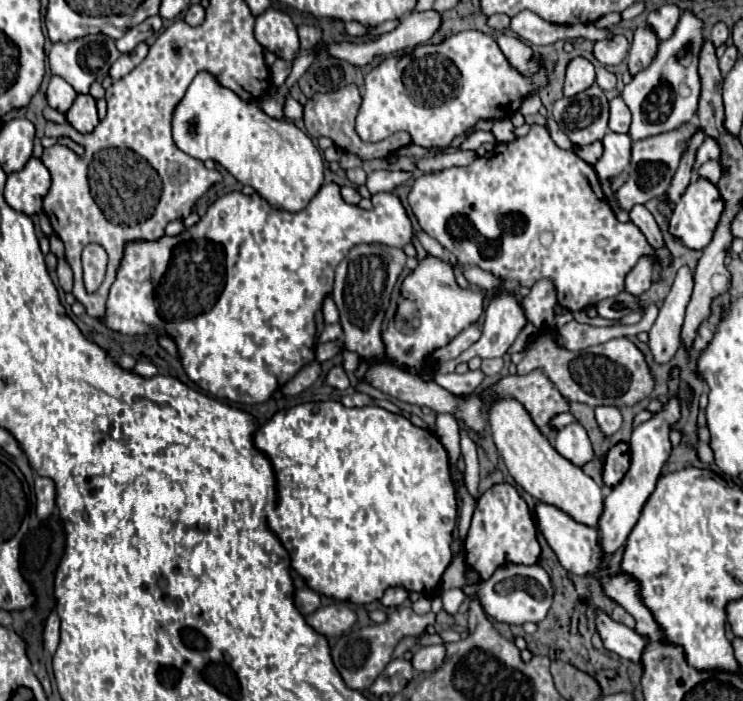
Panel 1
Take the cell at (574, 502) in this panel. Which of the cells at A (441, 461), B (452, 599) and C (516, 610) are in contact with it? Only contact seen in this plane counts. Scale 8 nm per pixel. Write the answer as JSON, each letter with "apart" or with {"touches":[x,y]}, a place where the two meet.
{"A":"apart","B":"apart","C":"apart"}

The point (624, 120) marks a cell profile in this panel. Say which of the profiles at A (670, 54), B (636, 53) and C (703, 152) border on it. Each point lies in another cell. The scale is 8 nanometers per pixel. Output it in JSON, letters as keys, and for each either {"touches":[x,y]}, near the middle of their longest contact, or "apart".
{"A":{"touches":[630,112]},"B":"apart","C":"apart"}

